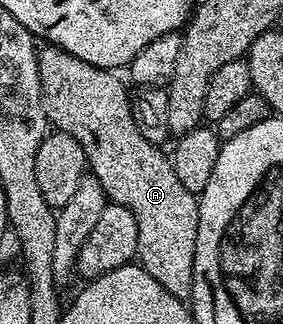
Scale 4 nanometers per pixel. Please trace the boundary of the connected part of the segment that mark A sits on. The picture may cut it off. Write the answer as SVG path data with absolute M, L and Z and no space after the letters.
M50 43L37 52L37 75L43 93L44 114L58 132L68 133L85 151L90 176L101 183L108 202L120 204L133 213L137 221L137 261L169 295L186 302L193 287L193 259L197 251L197 227L199 226L199 197L185 189L177 179L172 158L160 146L149 143L137 127L131 110L132 94L127 93L123 81L110 69L93 67L85 59L77 59L69 51Z

